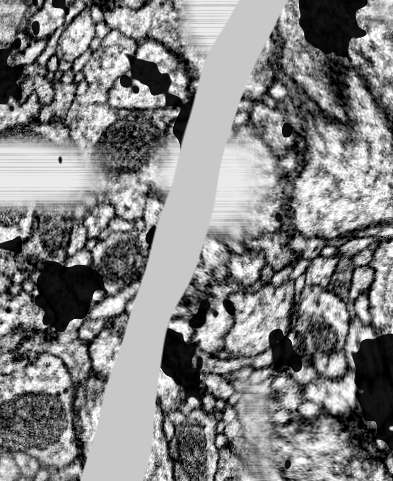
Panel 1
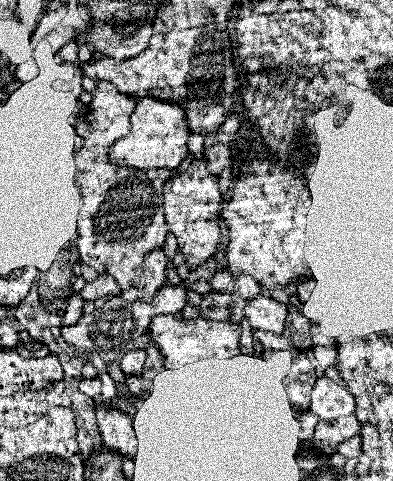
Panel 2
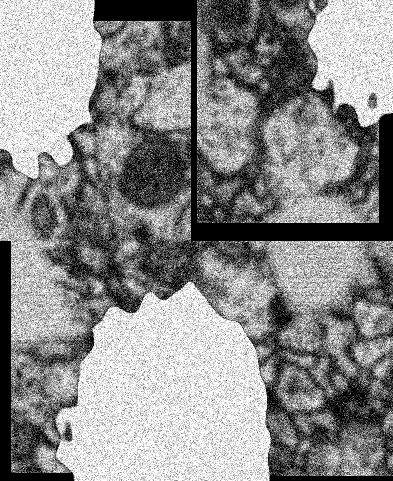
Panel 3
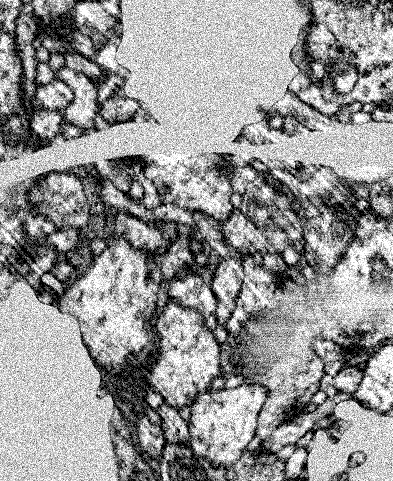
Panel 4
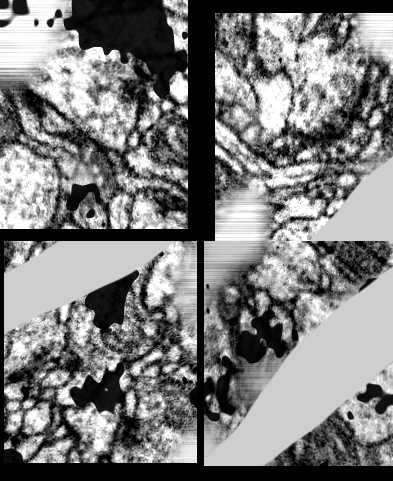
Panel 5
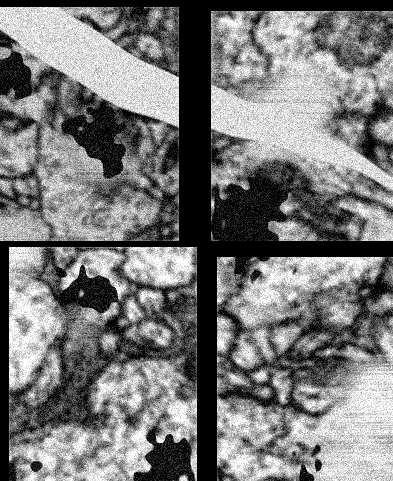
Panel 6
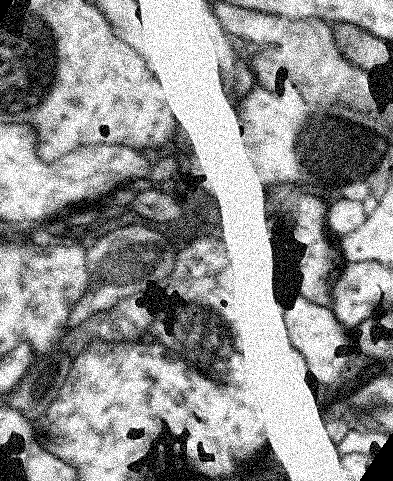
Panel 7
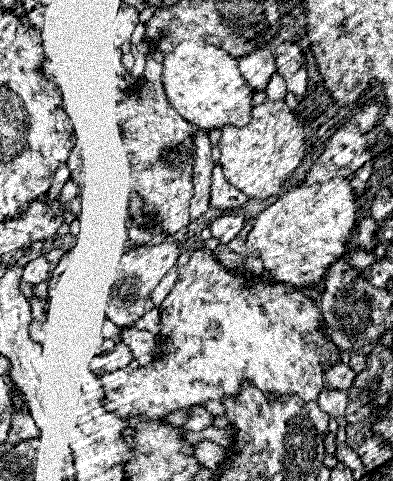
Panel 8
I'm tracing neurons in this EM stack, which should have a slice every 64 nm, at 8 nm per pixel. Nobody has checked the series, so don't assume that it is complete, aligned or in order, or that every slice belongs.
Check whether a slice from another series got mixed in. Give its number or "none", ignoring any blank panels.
7

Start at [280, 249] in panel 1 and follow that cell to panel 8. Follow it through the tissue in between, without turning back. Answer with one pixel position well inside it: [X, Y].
[223, 196]

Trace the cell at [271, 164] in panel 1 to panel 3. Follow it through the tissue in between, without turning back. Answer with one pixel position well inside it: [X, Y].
[218, 122]

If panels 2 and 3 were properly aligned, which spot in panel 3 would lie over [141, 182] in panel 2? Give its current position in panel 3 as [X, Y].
[161, 147]

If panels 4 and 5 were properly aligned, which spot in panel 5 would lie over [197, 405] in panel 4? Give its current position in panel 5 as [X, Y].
[304, 300]

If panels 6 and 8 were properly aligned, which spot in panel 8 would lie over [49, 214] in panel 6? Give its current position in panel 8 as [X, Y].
[221, 385]

